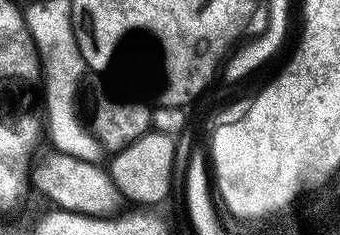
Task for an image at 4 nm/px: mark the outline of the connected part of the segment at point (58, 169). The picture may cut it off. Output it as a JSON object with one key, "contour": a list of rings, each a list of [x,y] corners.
{"contour":[[[54,150],[52,154],[45,156],[42,154],[36,160],[31,171],[31,183],[35,191],[37,187],[39,194],[46,195],[53,202],[54,208],[90,215],[96,219],[108,219],[122,210],[120,209],[121,203],[123,204],[121,190],[117,188],[115,181],[102,164],[100,167],[92,158],[68,155],[58,150]]]}

